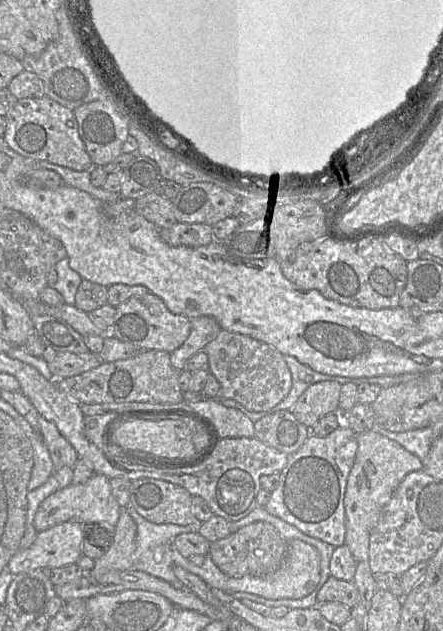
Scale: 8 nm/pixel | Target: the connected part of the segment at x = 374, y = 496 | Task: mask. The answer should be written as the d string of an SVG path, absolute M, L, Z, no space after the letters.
M373 429L357 434L358 448L354 464L349 473L344 494L345 544L349 547L355 561L369 560L370 533L376 526L380 514L390 501L404 477L423 469L420 459Z

